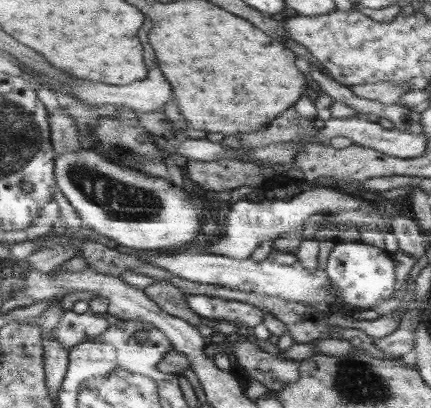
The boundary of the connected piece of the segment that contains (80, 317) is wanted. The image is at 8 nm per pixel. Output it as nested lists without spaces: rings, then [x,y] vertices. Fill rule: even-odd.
[[[69,309],[64,310],[62,320],[52,335],[64,348],[71,349],[107,332],[109,327],[110,323],[101,315],[90,312],[79,314]]]

